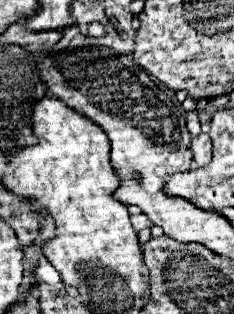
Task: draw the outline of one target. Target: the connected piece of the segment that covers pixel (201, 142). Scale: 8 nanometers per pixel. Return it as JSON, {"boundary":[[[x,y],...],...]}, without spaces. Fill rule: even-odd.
{"boundary":[[[198,134],[192,138],[192,146],[190,146],[192,154],[194,154],[194,162],[200,164],[208,164],[210,162],[210,152],[212,152],[212,142],[208,134]]]}

